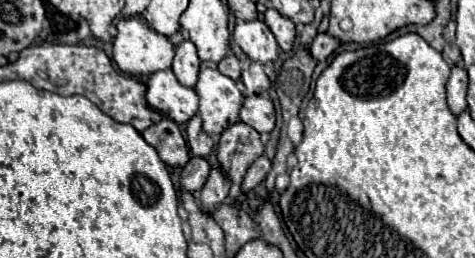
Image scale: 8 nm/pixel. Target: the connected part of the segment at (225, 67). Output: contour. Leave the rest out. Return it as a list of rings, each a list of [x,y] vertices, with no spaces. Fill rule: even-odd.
[[[232,53],[226,55],[226,57],[218,63],[218,71],[224,73],[224,75],[228,75],[228,77],[234,79],[234,81],[240,79],[240,65],[238,65],[238,59],[236,59]]]

